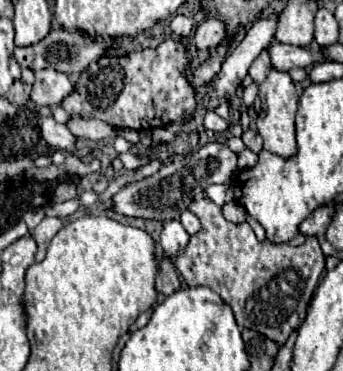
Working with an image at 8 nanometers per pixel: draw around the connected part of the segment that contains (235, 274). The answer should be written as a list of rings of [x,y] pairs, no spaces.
[[[210,199],[194,201],[188,209],[192,209],[198,215],[202,229],[190,237],[190,243],[186,245],[184,253],[178,255],[176,267],[178,267],[180,275],[184,277],[184,281],[190,287],[208,285],[212,291],[216,291],[224,299],[224,303],[228,303],[232,307],[238,327],[258,329],[262,335],[266,335],[268,339],[282,345],[288,339],[288,335],[300,327],[300,313],[302,313],[302,319],[306,317],[308,301],[310,301],[310,297],[318,285],[318,279],[324,271],[324,253],[320,249],[318,239],[308,237],[304,241],[304,245],[298,245],[298,247],[292,247],[288,243],[274,245],[268,241],[258,241],[250,223],[236,225],[236,223],[226,221],[222,217],[222,209],[216,203],[212,203]]]

